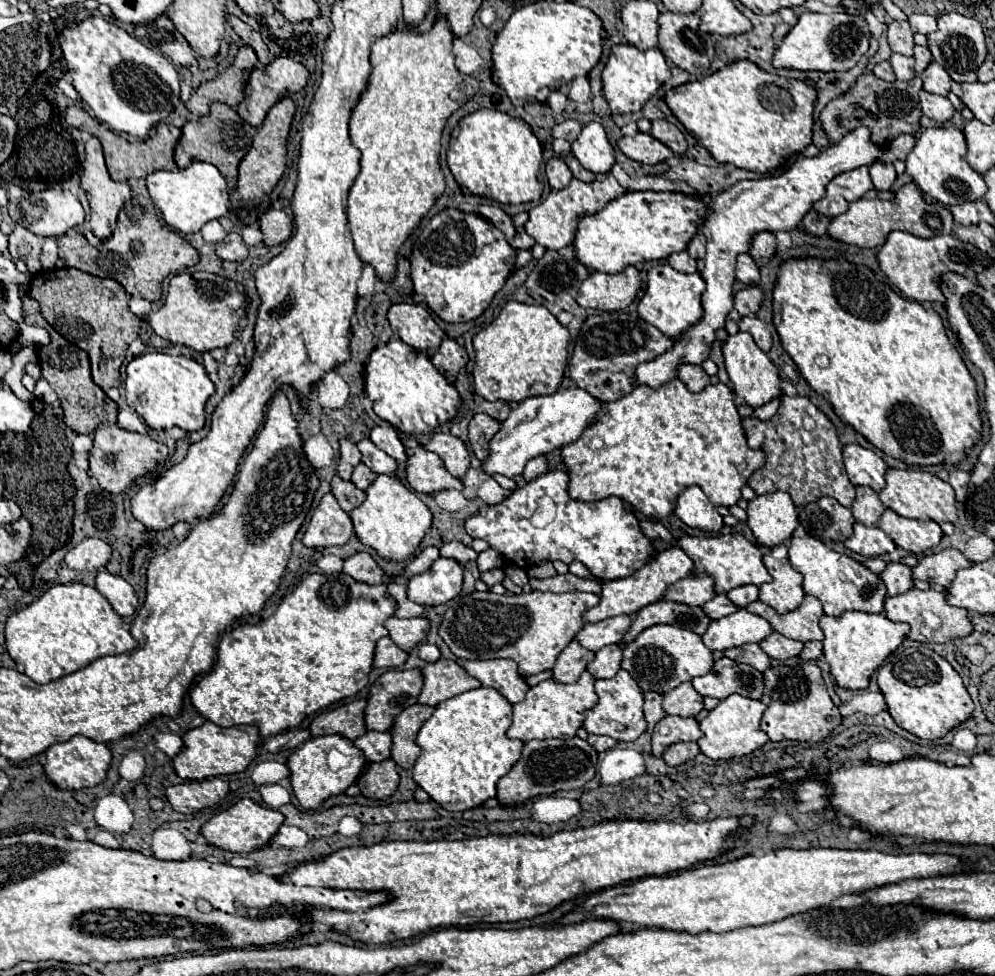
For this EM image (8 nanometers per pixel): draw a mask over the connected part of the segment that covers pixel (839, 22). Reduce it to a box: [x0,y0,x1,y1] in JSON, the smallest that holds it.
[772,13,868,71]

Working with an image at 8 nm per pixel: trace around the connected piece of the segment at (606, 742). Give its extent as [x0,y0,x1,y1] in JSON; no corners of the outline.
[588,735,616,753]

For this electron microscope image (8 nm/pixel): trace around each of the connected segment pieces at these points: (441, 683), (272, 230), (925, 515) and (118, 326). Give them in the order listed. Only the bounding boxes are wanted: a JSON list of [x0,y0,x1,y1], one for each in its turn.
[[418,659,480,707],[260,207,292,247],[880,469,956,523],[28,267,141,391]]

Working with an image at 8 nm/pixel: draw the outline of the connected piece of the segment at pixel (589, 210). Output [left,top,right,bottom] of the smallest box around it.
[524,173,626,249]

